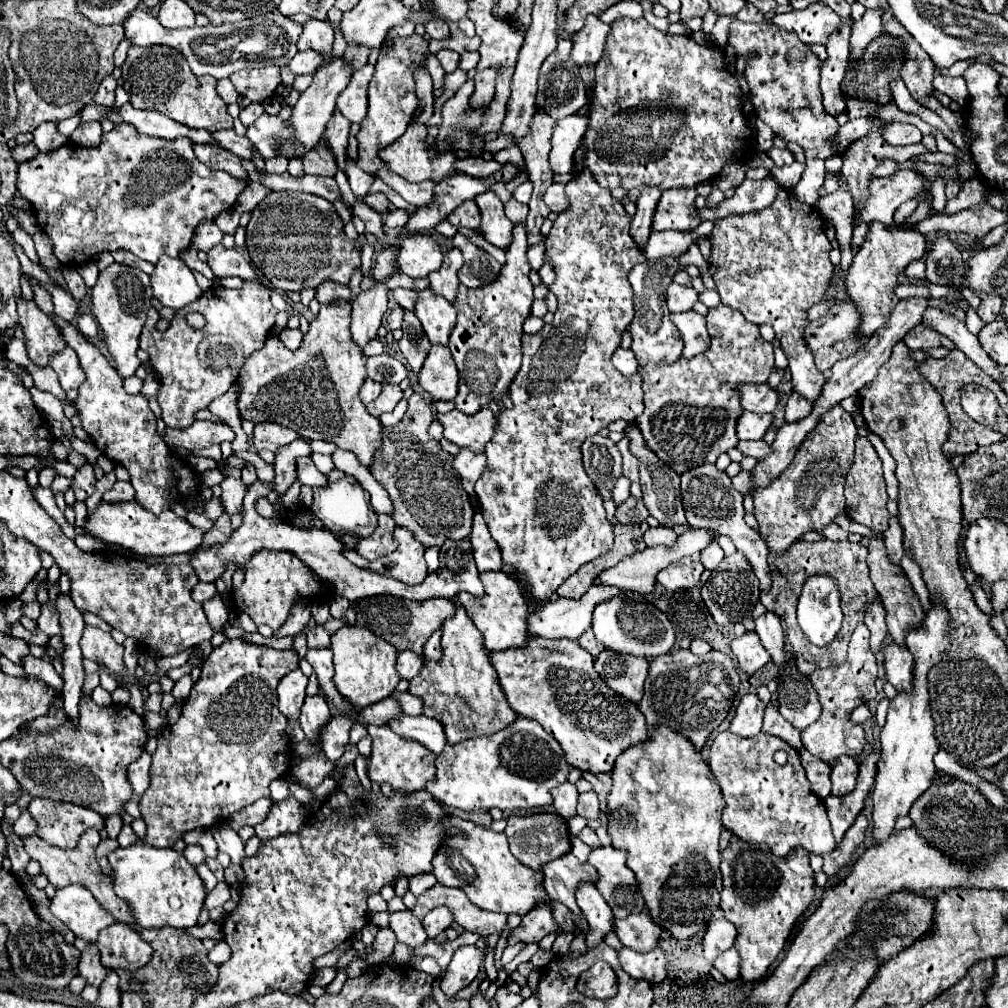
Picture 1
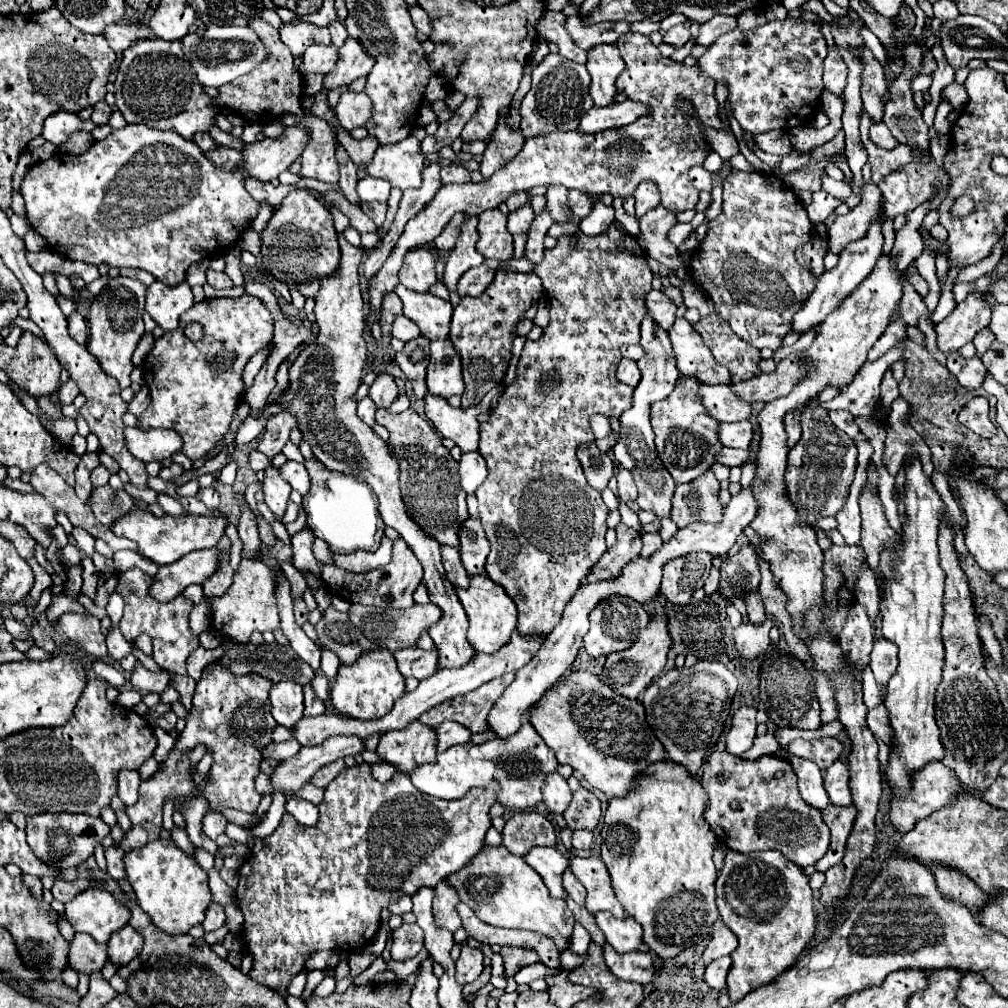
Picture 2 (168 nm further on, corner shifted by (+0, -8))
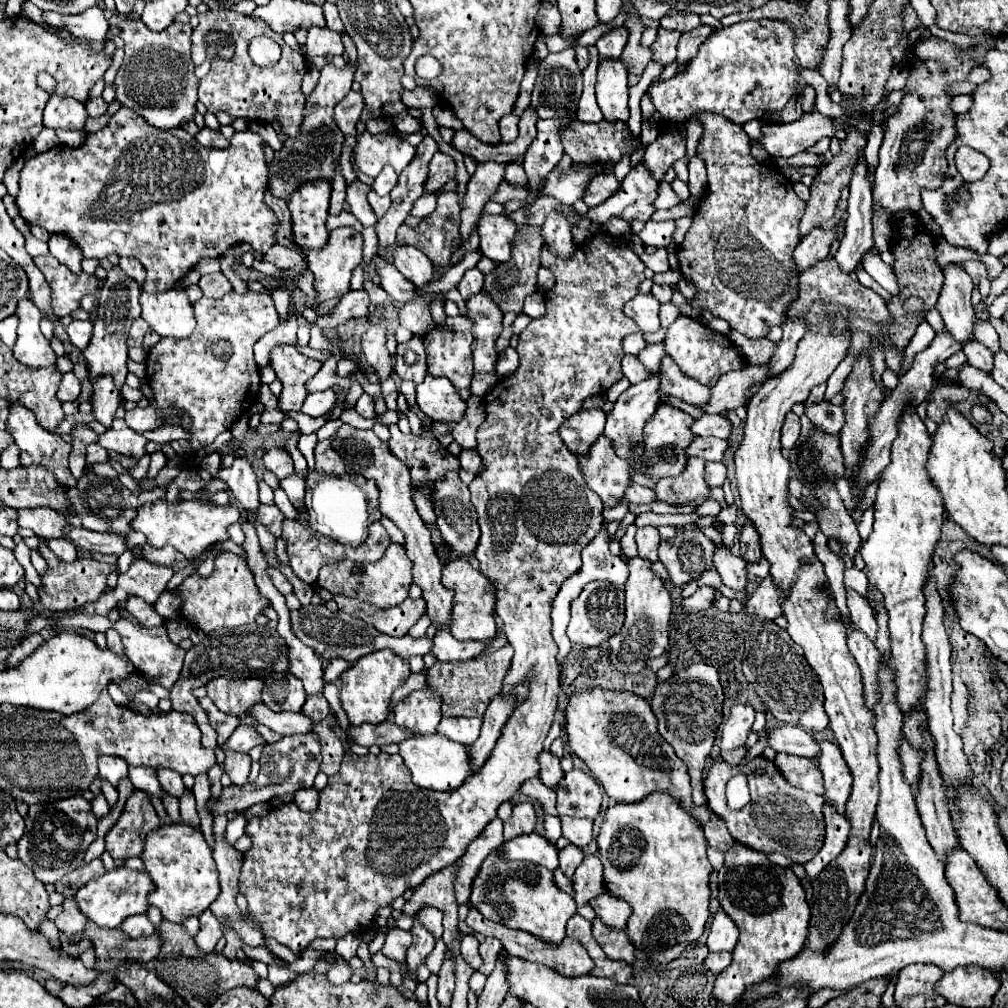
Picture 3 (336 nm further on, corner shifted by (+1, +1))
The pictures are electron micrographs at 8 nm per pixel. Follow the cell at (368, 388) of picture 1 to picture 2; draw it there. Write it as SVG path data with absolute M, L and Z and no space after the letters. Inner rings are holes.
M367 396L367 398L363 398L359 404L357 404L357 414L359 414L359 418L367 424L367 426L375 426L375 410L377 410L377 406L375 406L375 402Z

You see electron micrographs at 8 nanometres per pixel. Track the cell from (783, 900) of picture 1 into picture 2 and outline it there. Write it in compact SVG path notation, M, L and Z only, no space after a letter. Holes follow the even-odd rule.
M727 850L715 886L719 914L725 926L739 938L739 946L731 954L733 966L727 974L729 998L731 1002L737 1002L751 990L785 972L809 946L815 932L813 894L809 876L805 876L803 870L789 862L779 850L751 854Z

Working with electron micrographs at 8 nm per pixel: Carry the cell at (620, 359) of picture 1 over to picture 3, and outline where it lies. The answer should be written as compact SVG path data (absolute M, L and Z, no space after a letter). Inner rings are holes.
M624 355L624 359L622 359L622 373L624 373L624 377L630 383L640 383L640 381L644 381L648 377L646 367L634 355Z

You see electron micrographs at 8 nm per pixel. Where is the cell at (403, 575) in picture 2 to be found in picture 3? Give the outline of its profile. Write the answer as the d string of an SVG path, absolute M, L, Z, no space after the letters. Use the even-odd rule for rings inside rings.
M390 543L386 555L376 563L356 563L356 561L340 561L330 563L320 569L318 585L328 589L334 595L356 597L366 603L372 603L380 609L388 609L400 605L408 597L408 589L412 585L412 561L408 559L404 547L400 543Z

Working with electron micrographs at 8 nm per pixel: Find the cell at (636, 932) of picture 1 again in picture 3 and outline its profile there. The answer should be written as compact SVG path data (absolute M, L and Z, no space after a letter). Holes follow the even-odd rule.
M610 893L592 899L592 909L610 929L626 929L626 921L632 915L630 905L626 901L620 901L618 897L612 897Z

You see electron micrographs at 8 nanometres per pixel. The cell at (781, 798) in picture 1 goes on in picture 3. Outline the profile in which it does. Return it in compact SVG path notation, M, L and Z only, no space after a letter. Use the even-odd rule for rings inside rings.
M758 755L748 765L730 765L720 759L714 761L708 769L708 777L704 779L704 793L708 797L708 807L726 823L726 829L730 831L730 835L738 843L750 849L758 849L764 853L778 851L796 863L806 863L820 851L824 843L824 815L822 815L824 799L816 793L806 793L802 789L792 787L782 777L778 767L772 761L764 759L762 755ZM754 767L762 767L766 775L754 777L752 775ZM748 771L750 771L750 797L752 799L744 809L732 811L730 807L726 807L726 795L724 795L726 783L730 777L738 773L748 773Z

